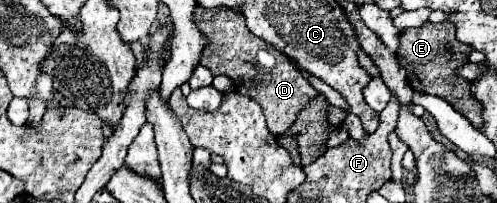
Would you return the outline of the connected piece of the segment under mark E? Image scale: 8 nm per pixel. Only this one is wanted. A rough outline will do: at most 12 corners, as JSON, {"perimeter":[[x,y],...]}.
{"perimeter":[[451,22],[399,34],[413,90],[447,100],[475,128],[479,102],[455,76],[473,48]]}

